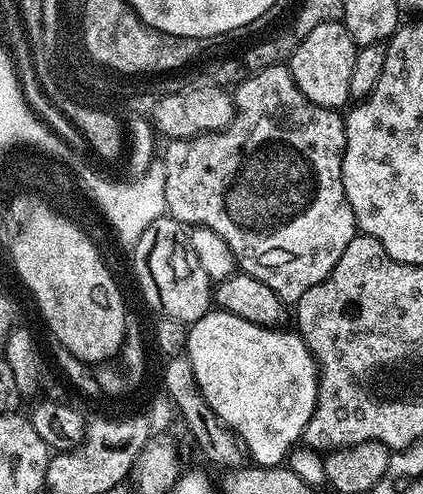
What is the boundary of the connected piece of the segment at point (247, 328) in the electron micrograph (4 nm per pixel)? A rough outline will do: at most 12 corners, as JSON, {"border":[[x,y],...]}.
{"border":[[225,311],[184,353],[208,407],[262,467],[318,399],[297,332]]}

